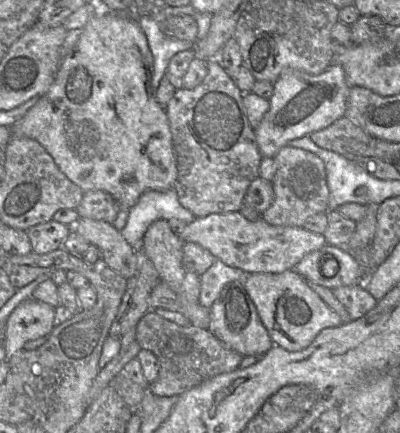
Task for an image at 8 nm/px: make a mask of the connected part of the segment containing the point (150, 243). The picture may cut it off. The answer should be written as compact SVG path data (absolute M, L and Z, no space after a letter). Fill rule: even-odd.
M159 219L148 227L142 239L141 249L153 263L160 280L176 293L182 306L195 306L199 303L200 277L183 265L183 244L182 239L172 232L168 220Z

